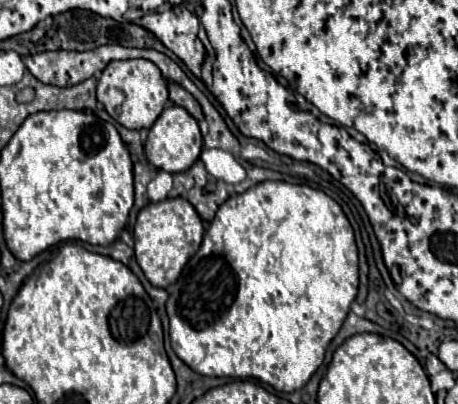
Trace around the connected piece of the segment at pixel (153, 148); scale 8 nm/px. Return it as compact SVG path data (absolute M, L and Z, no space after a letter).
M178 106L166 108L158 116L154 126L150 128L150 134L148 134L148 140L144 144L144 150L146 150L148 162L152 166L156 166L158 170L166 170L170 174L188 170L198 160L200 150L202 150L202 134L200 134L198 122L184 108L178 108Z

